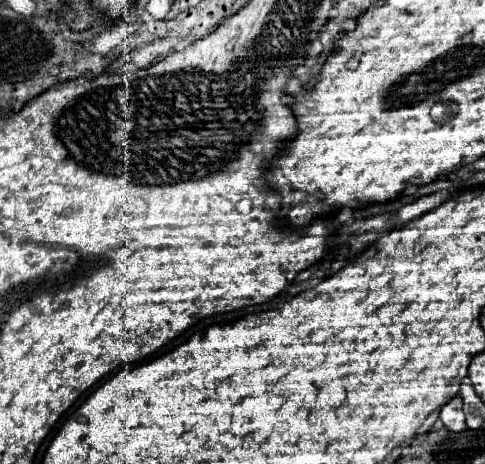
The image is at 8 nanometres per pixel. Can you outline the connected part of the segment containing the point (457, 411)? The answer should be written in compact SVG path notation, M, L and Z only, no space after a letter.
M454 397L452 401L448 401L442 411L440 411L440 421L444 423L444 427L448 427L450 431L464 431L466 423L464 423L464 411L462 411L462 399Z

